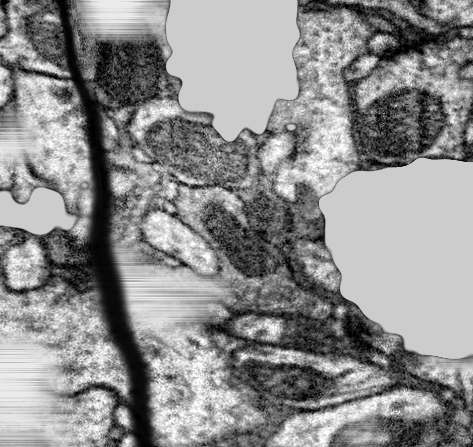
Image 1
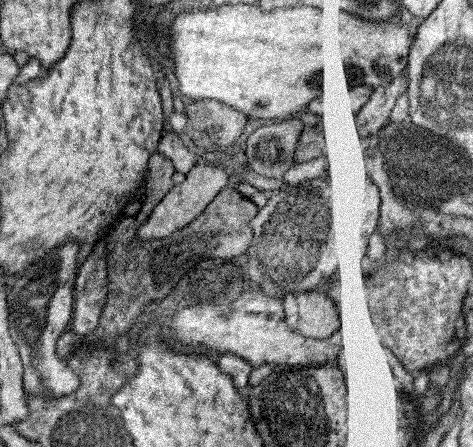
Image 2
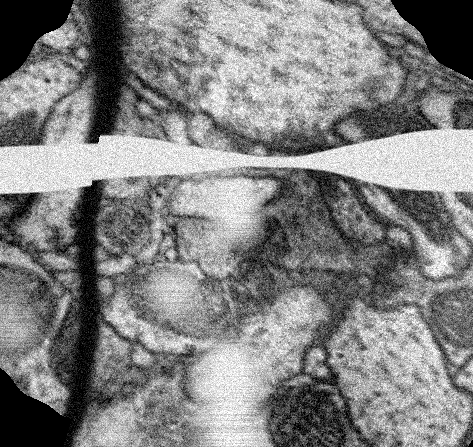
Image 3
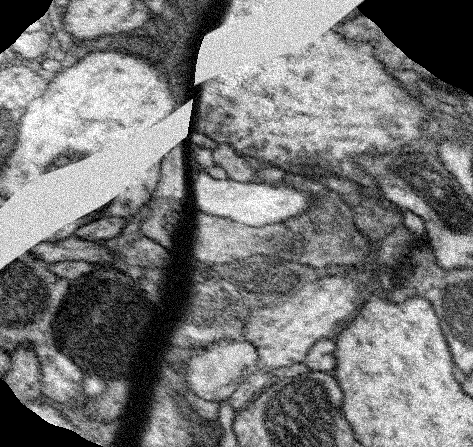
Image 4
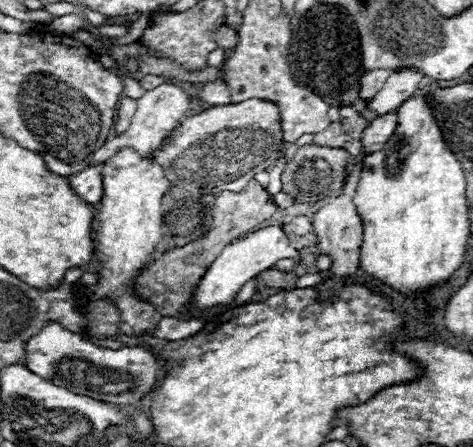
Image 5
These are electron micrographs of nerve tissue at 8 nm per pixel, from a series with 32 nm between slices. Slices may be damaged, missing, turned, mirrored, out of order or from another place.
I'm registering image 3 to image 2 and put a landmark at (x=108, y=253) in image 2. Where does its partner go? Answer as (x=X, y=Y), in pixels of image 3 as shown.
(x=308, y=178)

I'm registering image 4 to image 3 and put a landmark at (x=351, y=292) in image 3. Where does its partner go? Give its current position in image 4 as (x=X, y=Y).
(x=370, y=282)

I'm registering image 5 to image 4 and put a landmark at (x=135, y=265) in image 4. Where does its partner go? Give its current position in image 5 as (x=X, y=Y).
(x=336, y=118)

